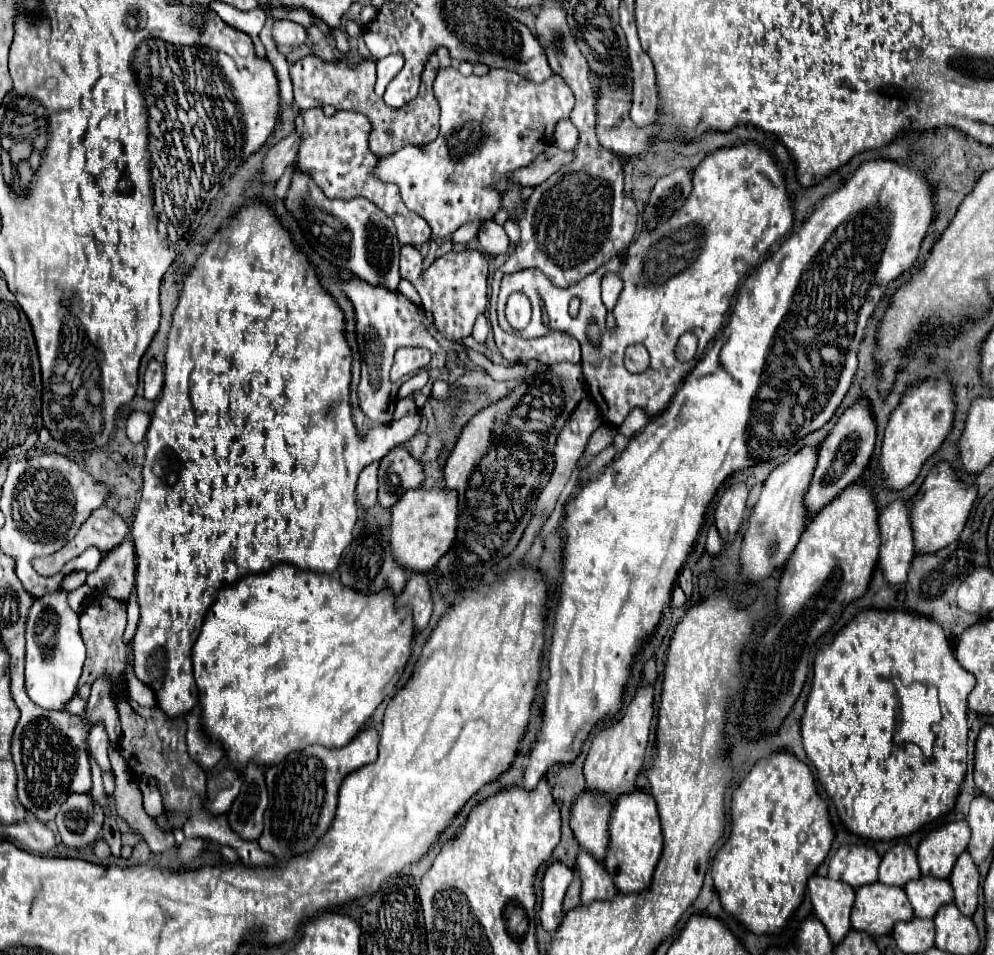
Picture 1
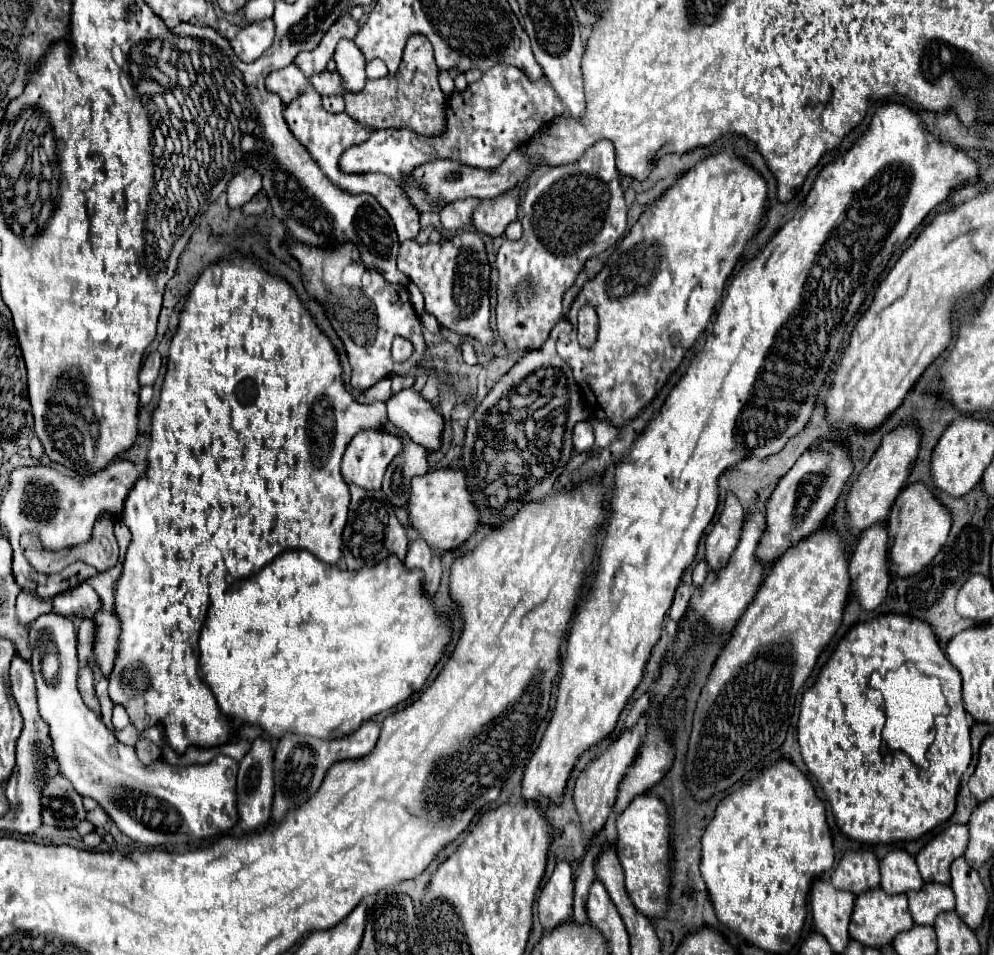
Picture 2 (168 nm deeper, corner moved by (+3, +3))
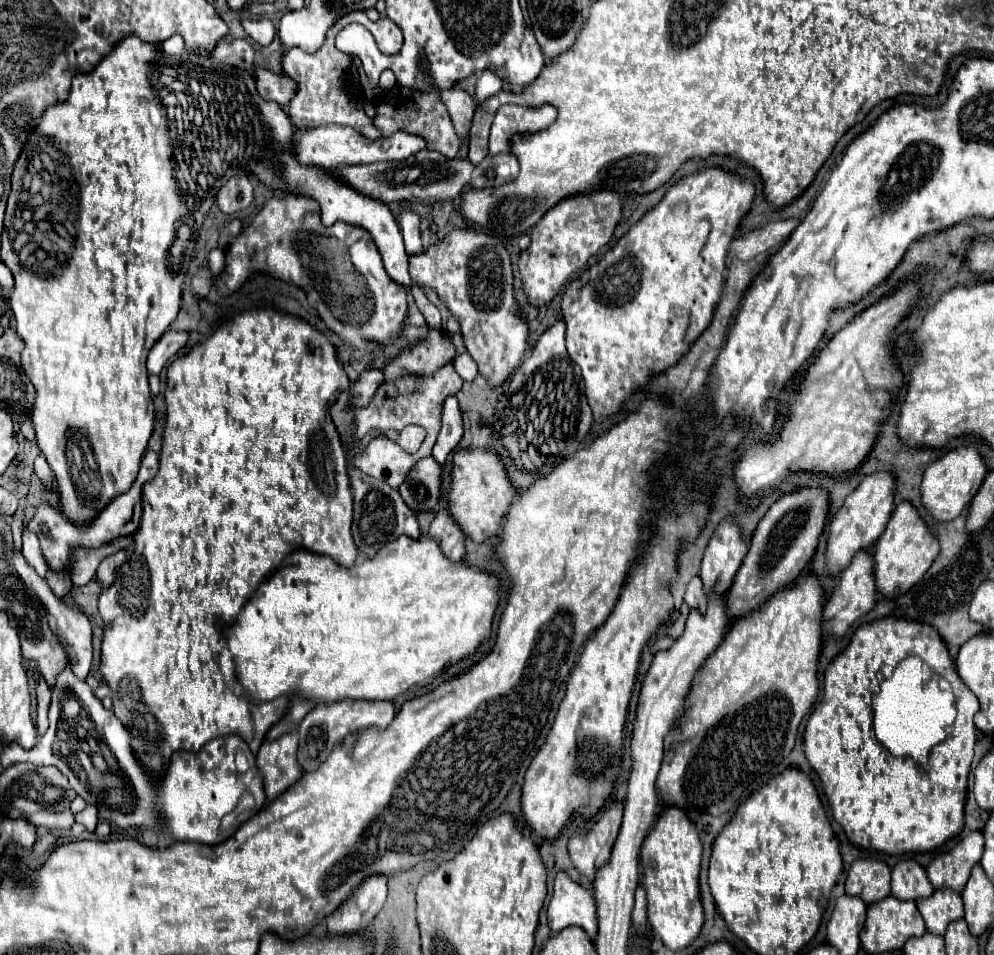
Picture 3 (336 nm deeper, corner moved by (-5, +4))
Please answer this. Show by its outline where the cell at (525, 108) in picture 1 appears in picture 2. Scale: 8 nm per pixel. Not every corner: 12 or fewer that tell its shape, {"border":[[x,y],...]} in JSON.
{"border":[[488,69],[446,103],[448,131],[374,131],[342,173],[404,177],[426,161],[498,167],[564,105],[544,81]]}

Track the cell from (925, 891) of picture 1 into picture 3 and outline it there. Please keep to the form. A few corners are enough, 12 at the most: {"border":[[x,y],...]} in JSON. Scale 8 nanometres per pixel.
{"border":[[938,888],[916,900],[928,932],[962,918],[962,896]]}

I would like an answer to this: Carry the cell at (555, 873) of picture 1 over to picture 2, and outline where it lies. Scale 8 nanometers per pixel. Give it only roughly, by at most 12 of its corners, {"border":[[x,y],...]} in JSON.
{"border":[[560,861],[538,897],[546,931],[572,921],[572,867]]}

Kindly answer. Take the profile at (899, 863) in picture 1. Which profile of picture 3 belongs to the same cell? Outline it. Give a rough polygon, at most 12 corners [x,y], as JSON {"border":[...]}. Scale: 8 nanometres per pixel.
{"border":[[916,860],[892,868],[892,896],[928,898],[934,886]]}

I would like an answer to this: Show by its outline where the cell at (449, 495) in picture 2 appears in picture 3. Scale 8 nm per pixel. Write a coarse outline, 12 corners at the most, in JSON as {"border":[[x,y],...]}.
{"border":[[454,454],[446,508],[466,538],[502,528],[516,490],[498,454]]}

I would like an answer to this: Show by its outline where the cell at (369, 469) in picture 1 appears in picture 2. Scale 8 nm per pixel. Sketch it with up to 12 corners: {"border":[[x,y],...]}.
{"border":[[360,431],[344,453],[342,477],[380,489],[402,441]]}

